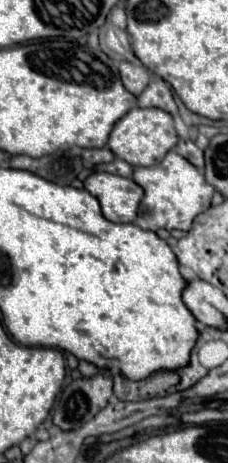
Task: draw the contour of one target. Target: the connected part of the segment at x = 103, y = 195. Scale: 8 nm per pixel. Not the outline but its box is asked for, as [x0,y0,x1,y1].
[83,172,143,222]

